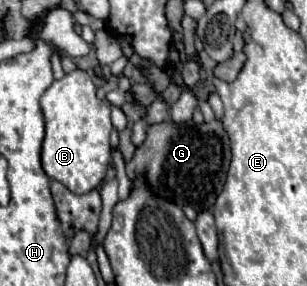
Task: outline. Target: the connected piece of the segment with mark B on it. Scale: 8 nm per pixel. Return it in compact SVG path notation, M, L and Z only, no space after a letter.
M75 69L63 79L53 81L41 97L41 109L45 117L45 141L41 151L41 163L49 179L61 181L69 191L81 195L95 189L107 171L111 159L109 133L111 109L97 97L97 89L91 77Z

